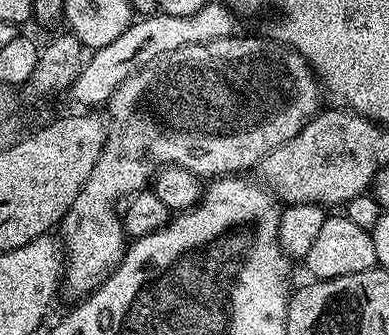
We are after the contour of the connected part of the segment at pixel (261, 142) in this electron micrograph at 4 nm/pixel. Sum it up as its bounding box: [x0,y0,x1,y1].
[60,34,324,298]

